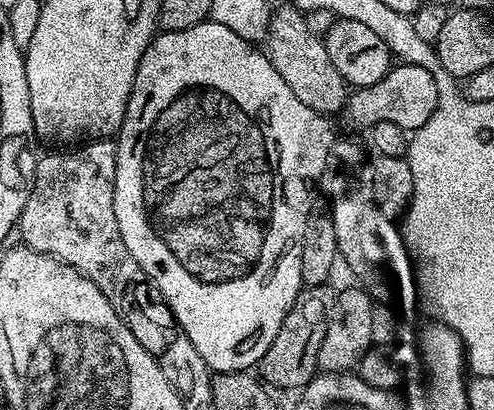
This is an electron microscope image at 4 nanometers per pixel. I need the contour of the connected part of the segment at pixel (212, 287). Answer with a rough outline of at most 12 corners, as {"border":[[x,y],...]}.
{"border":[[155,35],[116,222],[215,373],[304,287],[336,143],[261,47]]}

